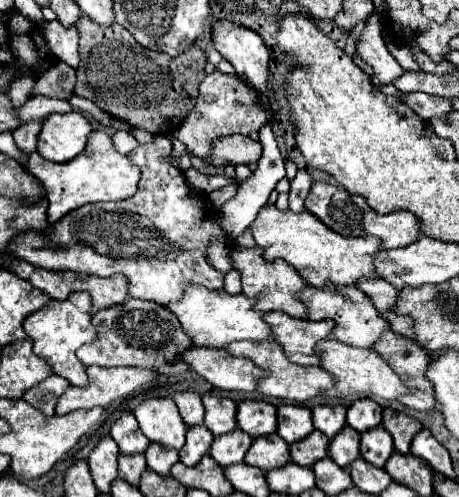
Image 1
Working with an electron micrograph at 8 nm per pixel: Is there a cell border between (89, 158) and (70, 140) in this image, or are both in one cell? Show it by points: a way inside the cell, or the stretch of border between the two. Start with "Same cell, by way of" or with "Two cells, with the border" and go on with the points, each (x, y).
Two cells, with the border (36, 151), (43, 158), (54, 163), (73, 161), (85, 150), (89, 141), (89, 134), (96, 128)

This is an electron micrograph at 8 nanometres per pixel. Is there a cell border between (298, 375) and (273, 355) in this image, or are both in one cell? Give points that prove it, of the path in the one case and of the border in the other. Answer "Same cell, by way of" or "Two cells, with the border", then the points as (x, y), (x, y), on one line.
Same cell, by way of (279, 375)

